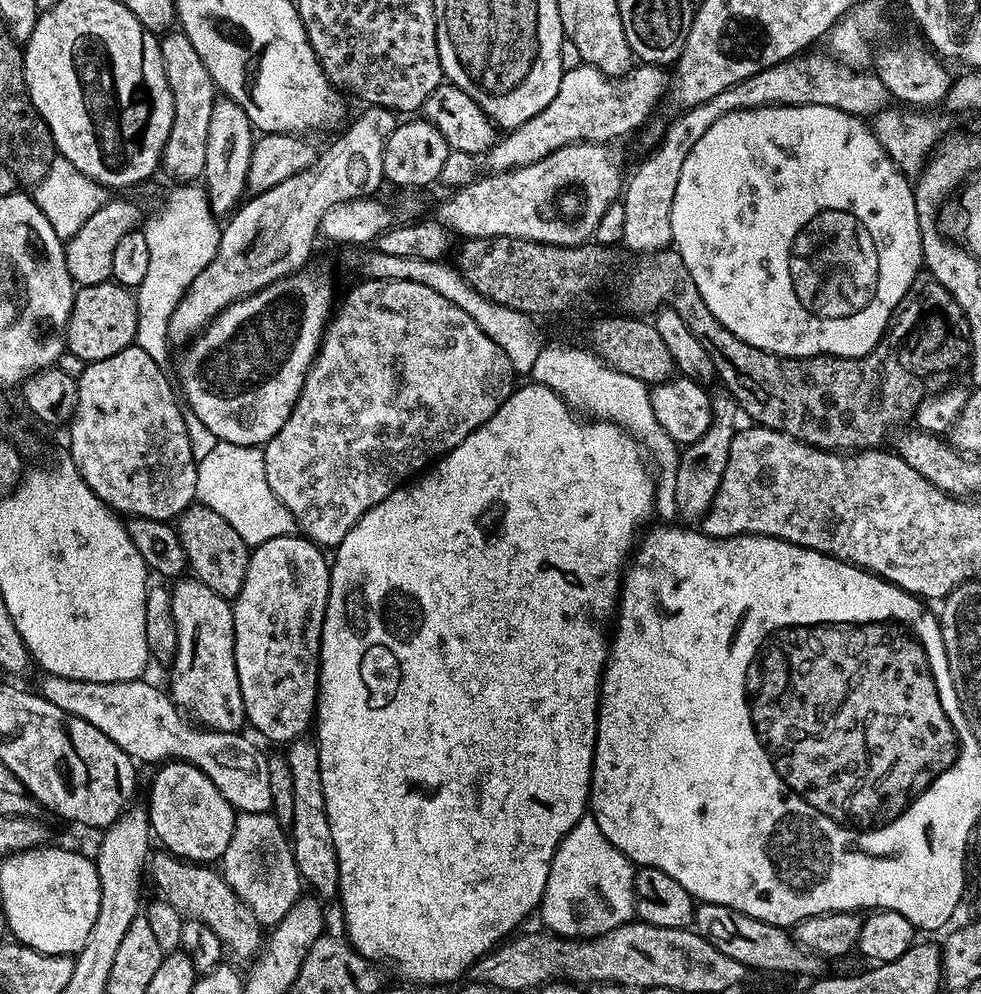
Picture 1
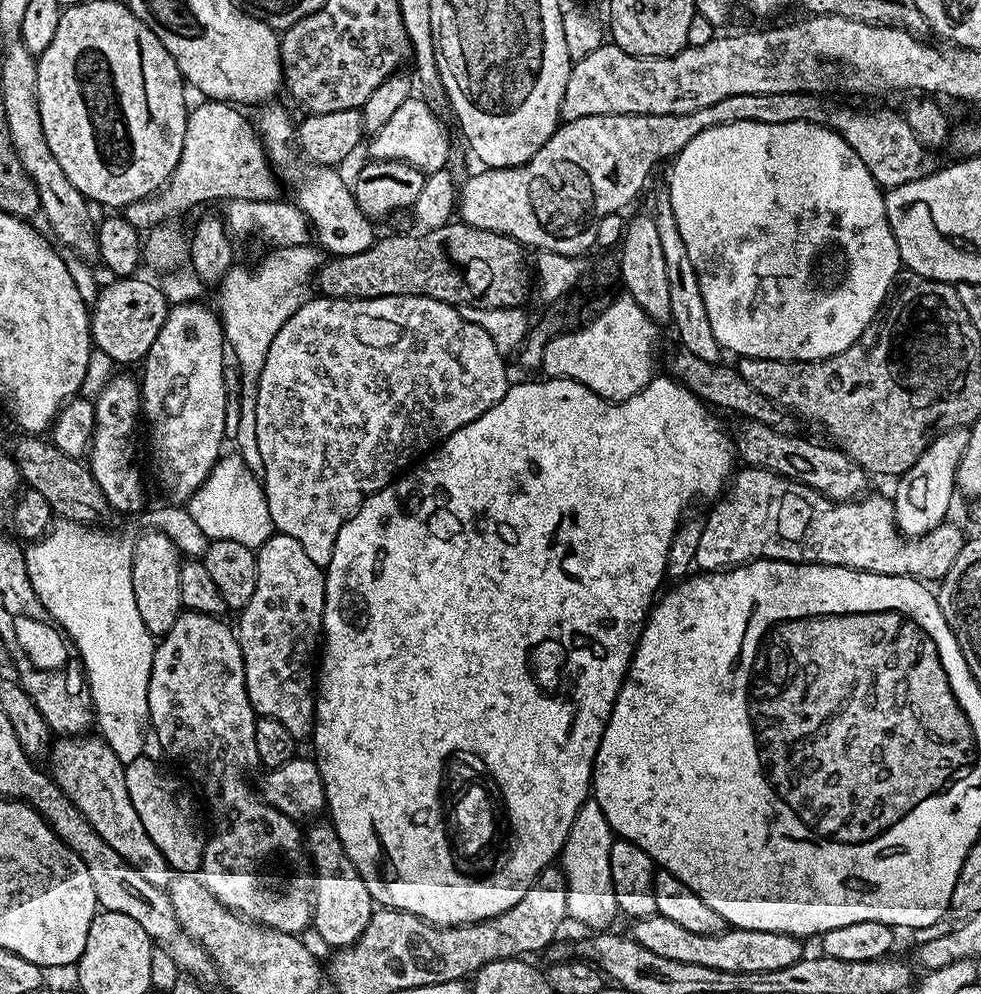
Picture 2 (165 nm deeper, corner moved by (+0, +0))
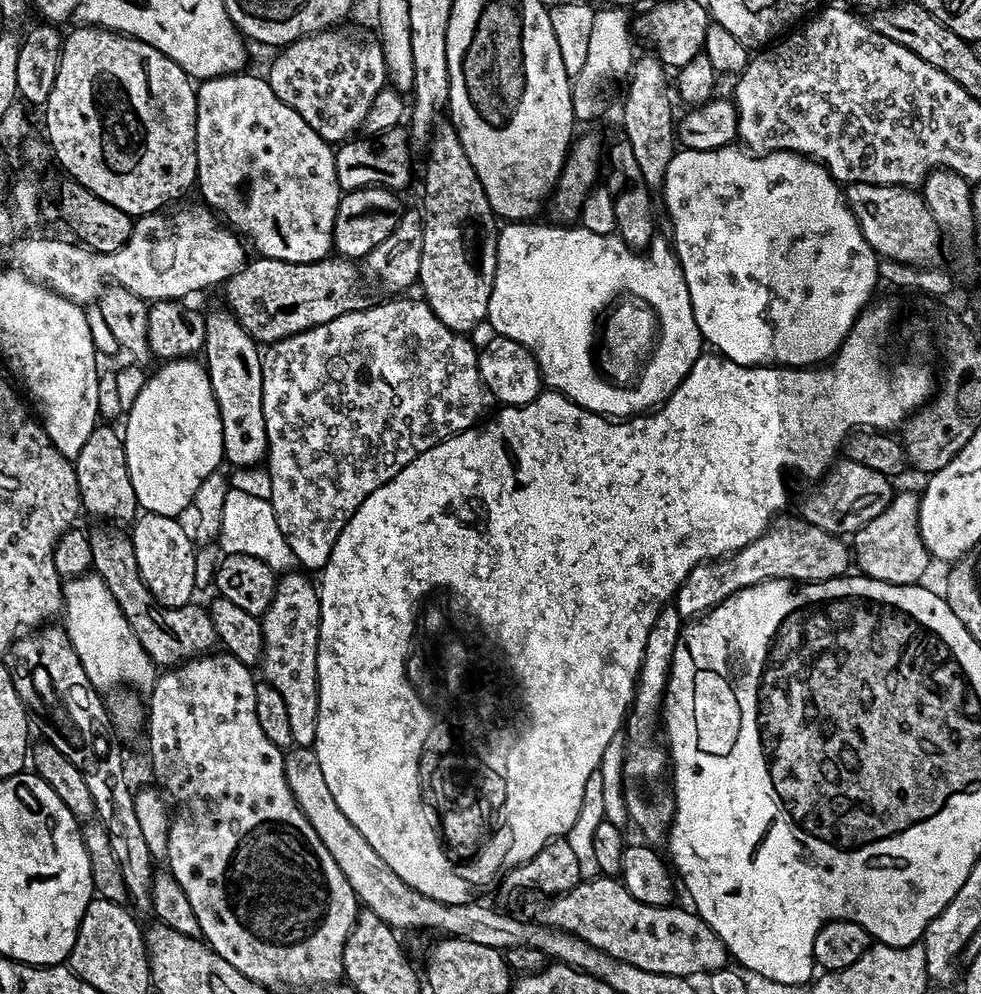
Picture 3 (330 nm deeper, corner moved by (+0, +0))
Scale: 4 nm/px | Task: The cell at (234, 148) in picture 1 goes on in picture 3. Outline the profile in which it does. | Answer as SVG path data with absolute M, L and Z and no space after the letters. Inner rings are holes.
M219 306L204 317L206 338L204 339L203 363L208 369L210 386L218 402L218 414L222 418L222 446L224 459L239 468L255 468L268 455L266 442L266 418L262 418L262 352L250 333L232 316L227 307Z

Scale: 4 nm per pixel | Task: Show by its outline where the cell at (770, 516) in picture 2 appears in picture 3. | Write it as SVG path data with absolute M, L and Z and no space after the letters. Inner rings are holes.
M795 515L787 516L777 519L758 539L742 546L742 550L733 552L731 556L705 560L703 564L694 566L674 597L681 617L702 616L715 604L721 604L738 590L760 584L764 580L833 580L834 577L843 576L849 571L850 548L841 537L826 530L818 530L818 526Z

